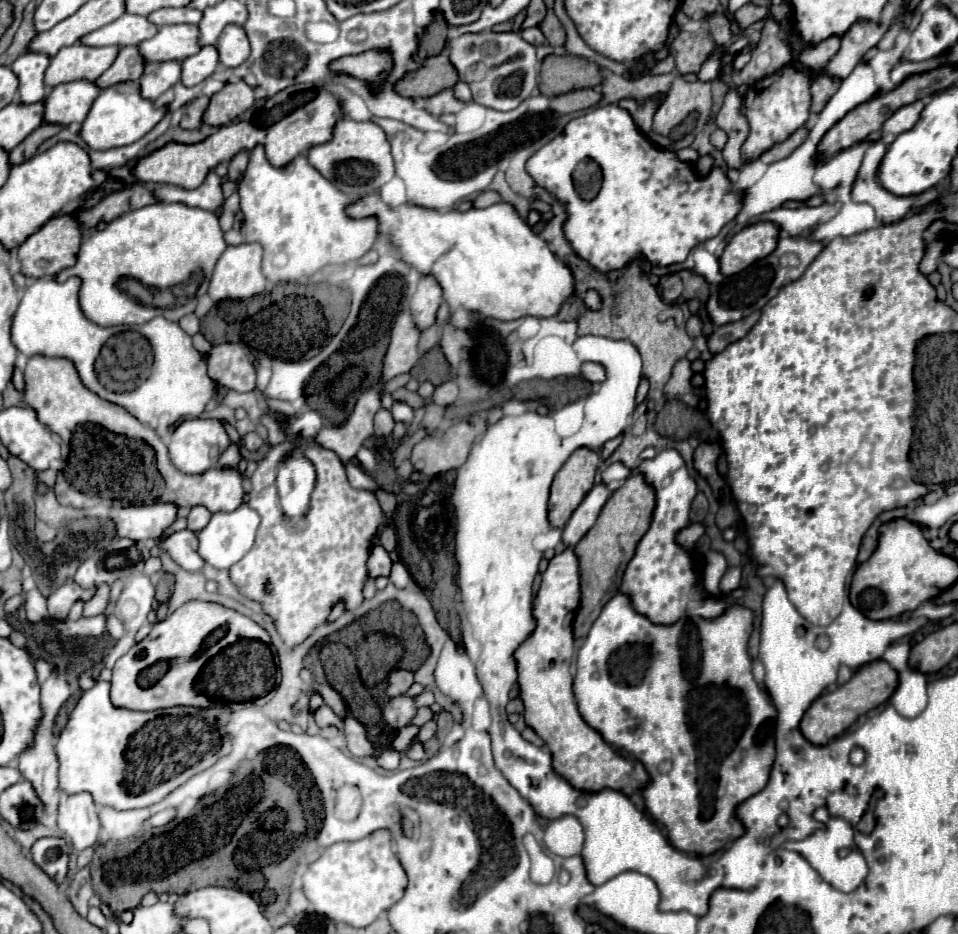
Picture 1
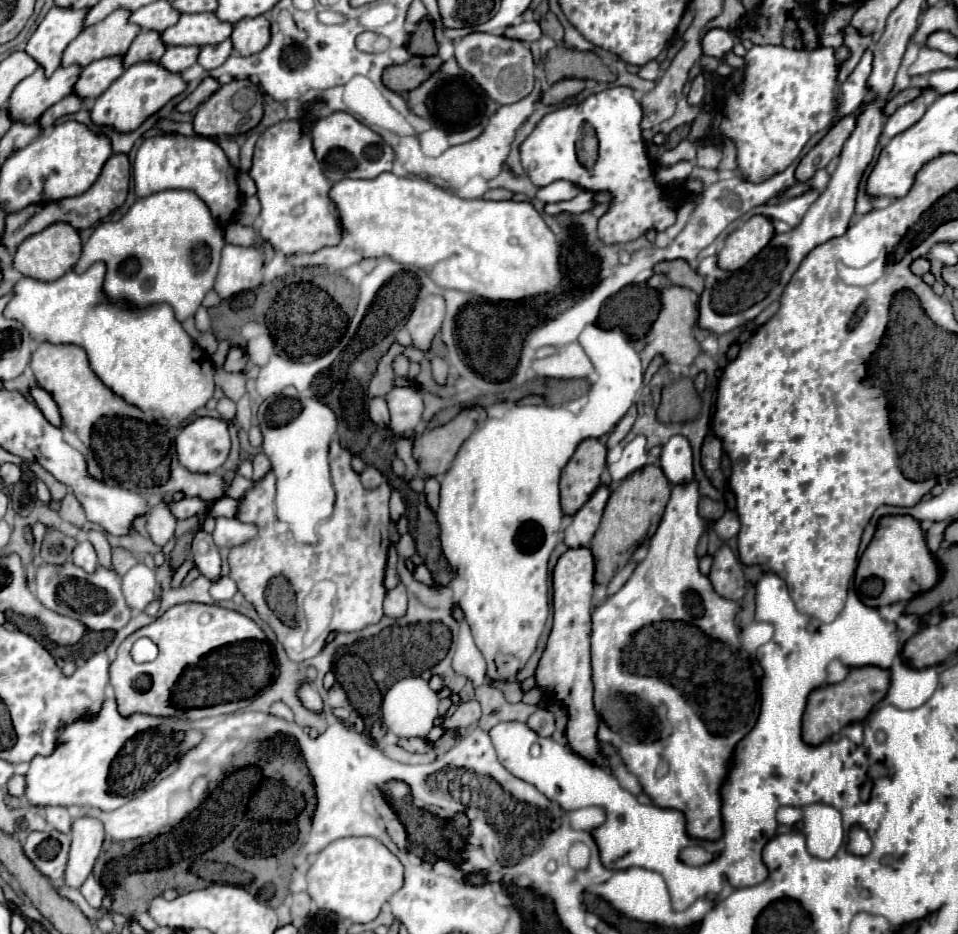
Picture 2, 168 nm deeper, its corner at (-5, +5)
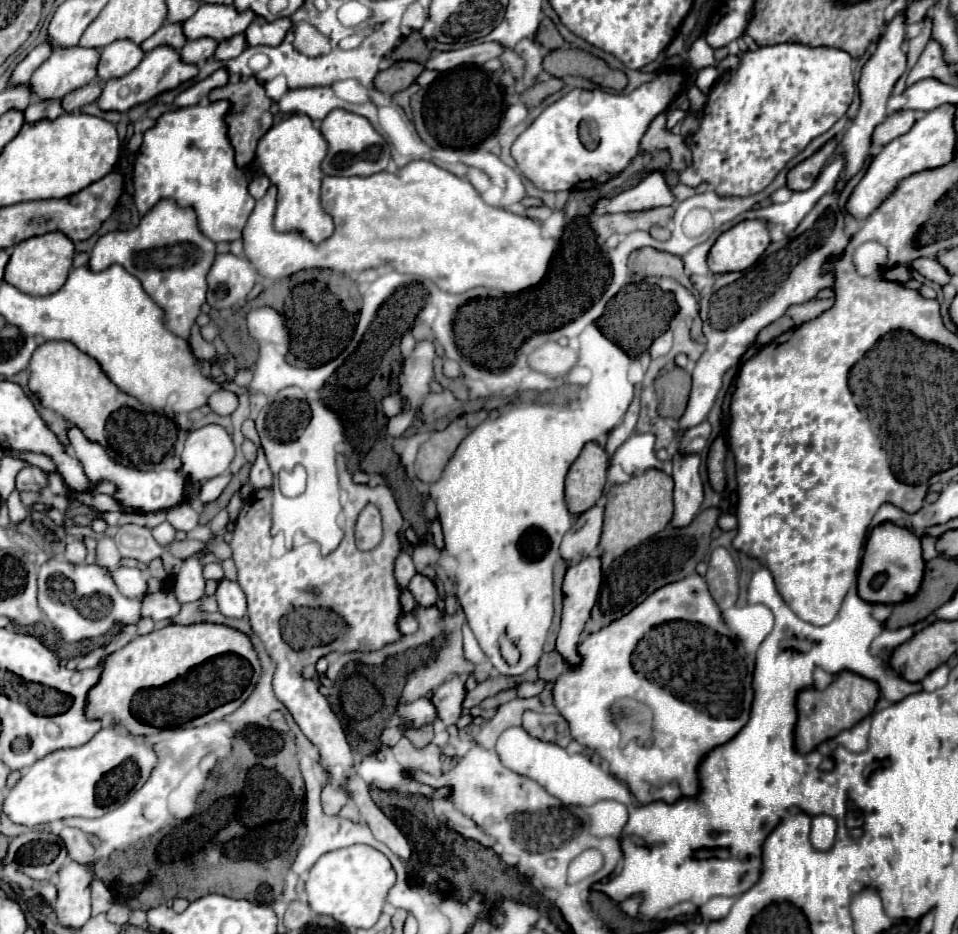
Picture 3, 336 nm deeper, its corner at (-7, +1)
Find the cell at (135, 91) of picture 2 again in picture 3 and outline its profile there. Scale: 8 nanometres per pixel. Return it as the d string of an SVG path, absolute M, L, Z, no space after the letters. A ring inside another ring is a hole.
M163 45L163 47L153 49L151 53L145 53L143 61L131 73L127 73L125 77L107 81L101 95L99 95L99 99L97 99L97 105L99 105L101 111L127 113L129 109L141 105L141 103L147 103L147 101L151 101L153 97L157 97L157 95L161 95L165 91L177 89L179 85L183 85L183 83L187 83L187 81L191 81L195 77L197 77L197 67L183 63L179 59L177 51Z

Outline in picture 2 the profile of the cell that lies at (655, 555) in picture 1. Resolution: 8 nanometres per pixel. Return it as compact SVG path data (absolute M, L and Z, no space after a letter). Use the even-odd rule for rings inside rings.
M673 435L663 447L663 465L667 479L677 483L687 483L693 479L693 453L689 439L683 435Z

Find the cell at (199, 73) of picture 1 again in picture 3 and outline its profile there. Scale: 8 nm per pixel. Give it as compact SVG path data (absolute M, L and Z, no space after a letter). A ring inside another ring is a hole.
M239 33L239 35L235 35L235 37L227 39L227 41L221 41L221 43L217 45L217 49L215 49L215 59L219 59L219 61L229 61L229 59L237 57L245 47L247 47L245 35Z

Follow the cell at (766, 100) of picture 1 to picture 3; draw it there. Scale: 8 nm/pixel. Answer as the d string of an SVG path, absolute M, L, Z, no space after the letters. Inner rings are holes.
M781 43L743 53L737 71L727 81L727 91L717 91L717 85L711 89L709 101L703 109L701 127L687 139L693 153L693 165L681 171L681 183L697 187L701 181L707 181L719 195L737 197L763 191L777 177L777 173L809 145L811 139L829 131L847 113L855 93L855 65L857 61L847 51L807 47L799 43Z

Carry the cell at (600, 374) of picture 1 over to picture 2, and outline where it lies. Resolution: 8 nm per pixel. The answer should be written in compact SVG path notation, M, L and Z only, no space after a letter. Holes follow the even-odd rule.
M571 343L553 355L535 359L533 369L535 369L537 377L579 379L579 377L587 377L593 371L593 365L591 365L589 357L585 355L583 347L579 343Z

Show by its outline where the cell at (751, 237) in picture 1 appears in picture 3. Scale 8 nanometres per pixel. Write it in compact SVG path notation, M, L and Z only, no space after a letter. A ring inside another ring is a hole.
M759 219L741 221L719 235L711 247L709 267L713 273L745 271L759 259L759 255L763 255L769 243L771 237L767 223Z

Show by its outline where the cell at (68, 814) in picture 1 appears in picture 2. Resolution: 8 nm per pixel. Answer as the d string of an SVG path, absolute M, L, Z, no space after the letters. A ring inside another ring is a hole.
M79 817L71 831L71 851L65 869L65 885L79 889L91 875L103 843L103 825L97 819Z

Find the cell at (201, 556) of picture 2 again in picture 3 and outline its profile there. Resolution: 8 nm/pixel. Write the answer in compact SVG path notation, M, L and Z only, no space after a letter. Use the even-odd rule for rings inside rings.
M221 579L217 583L215 597L217 597L217 603L219 603L219 611L223 615L227 615L227 617L243 617L245 615L245 611L247 611L245 595L235 581Z

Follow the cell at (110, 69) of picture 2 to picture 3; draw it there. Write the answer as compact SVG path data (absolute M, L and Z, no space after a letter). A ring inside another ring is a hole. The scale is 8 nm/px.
M125 39L107 45L101 51L97 79L107 83L109 79L119 79L119 77L127 75L129 71L133 71L141 63L143 55L145 53L139 49L139 45L125 41Z

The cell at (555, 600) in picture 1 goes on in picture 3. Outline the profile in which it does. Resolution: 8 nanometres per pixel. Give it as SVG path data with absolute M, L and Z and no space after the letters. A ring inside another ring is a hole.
M587 557L567 569L563 579L563 615L561 615L561 629L557 635L557 653L563 657L563 661L571 669L577 669L581 665L581 655L577 651L577 645L581 643L583 627L591 615L591 607L598 600L600 590L601 561L599 557Z

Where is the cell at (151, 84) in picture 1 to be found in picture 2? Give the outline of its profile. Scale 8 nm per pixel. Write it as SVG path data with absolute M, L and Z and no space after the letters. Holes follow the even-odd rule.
M189 45L189 47L167 47L167 51L159 63L163 67L167 67L169 71L183 73L187 67L197 63L199 51L201 51L201 47L193 47L193 45Z

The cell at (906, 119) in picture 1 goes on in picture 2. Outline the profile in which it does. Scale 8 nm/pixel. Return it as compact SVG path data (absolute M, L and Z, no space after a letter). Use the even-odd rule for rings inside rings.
M917 97L917 99L909 101L909 103L901 105L901 107L887 119L887 123L885 123L885 127L883 127L883 137L891 139L891 137L903 133L905 129L909 129L911 125L915 125L915 123L923 117L925 109L927 109L927 105L923 103L923 97Z

